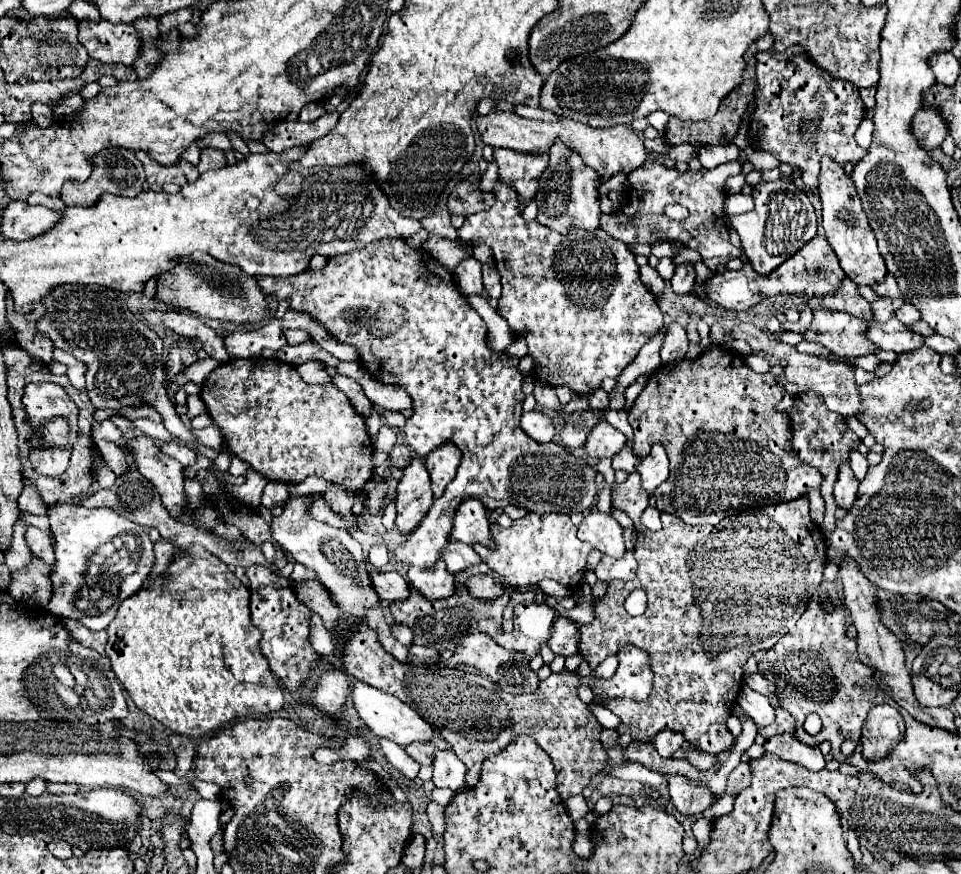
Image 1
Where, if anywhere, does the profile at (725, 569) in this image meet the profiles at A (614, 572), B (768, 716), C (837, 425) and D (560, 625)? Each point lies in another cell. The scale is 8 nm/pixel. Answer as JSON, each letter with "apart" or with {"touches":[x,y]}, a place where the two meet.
{"A":{"touches":[635,572]},"B":{"touches":[737,695]},"C":{"touches":[822,531]},"D":{"touches":[578,639]}}

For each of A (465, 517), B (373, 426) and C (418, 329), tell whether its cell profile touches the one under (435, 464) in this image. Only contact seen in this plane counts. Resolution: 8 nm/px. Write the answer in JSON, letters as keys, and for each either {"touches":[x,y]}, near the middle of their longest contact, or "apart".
{"A":"apart","B":"apart","C":{"touches":[456,469]}}

